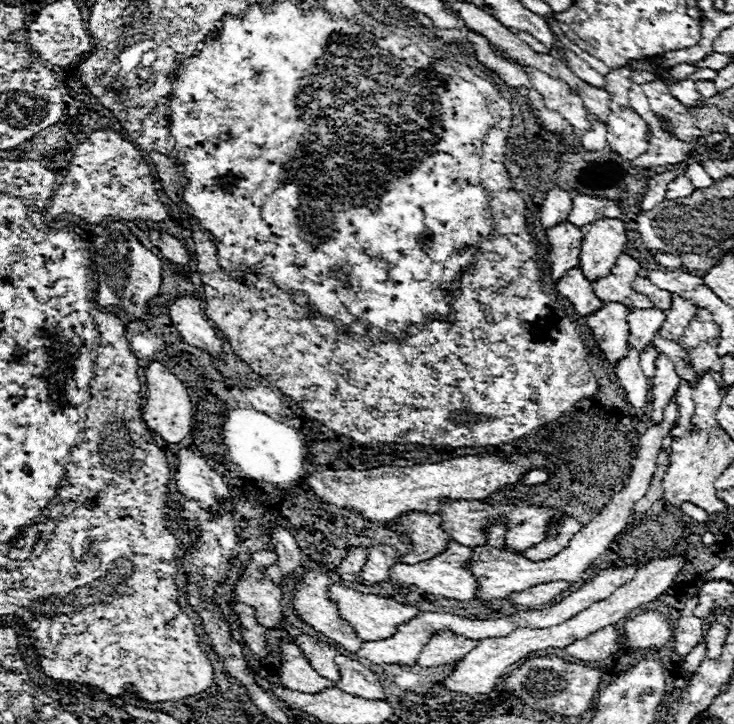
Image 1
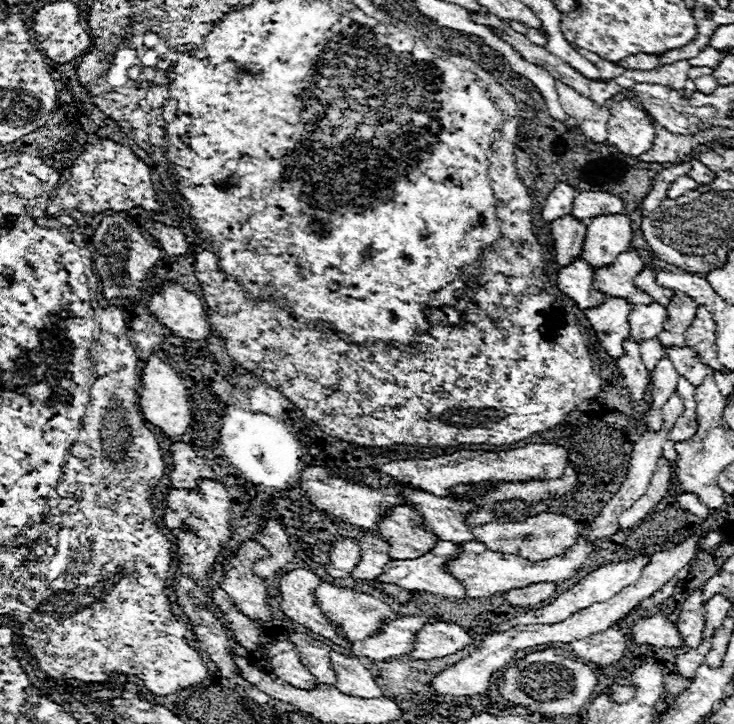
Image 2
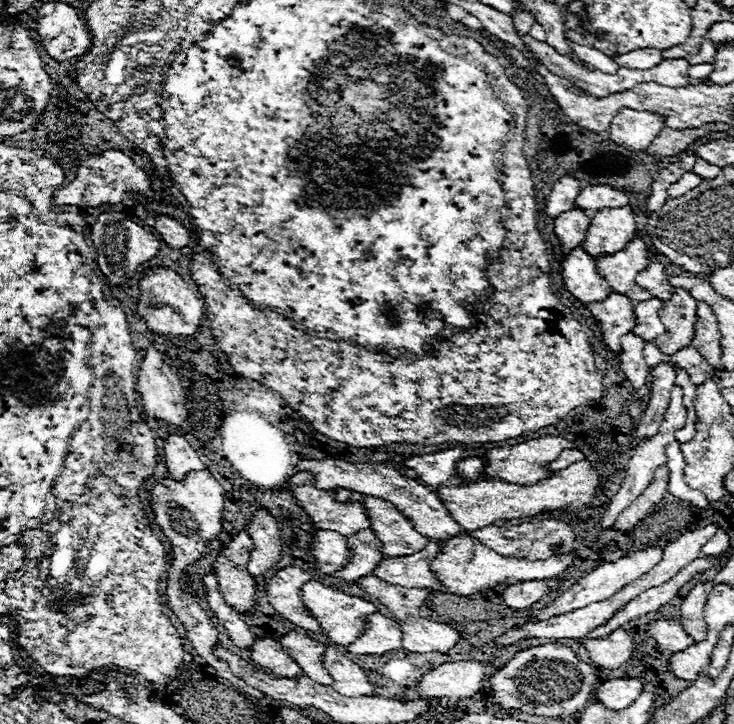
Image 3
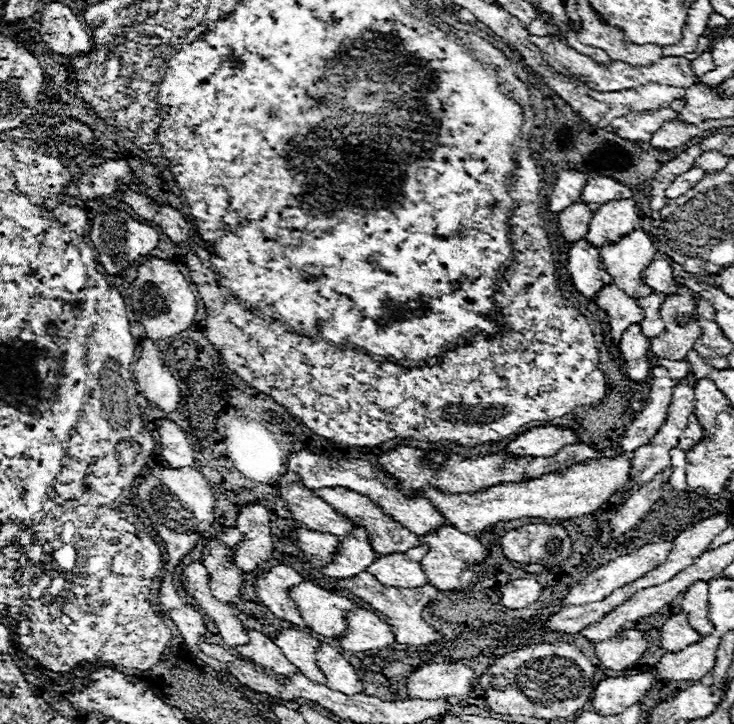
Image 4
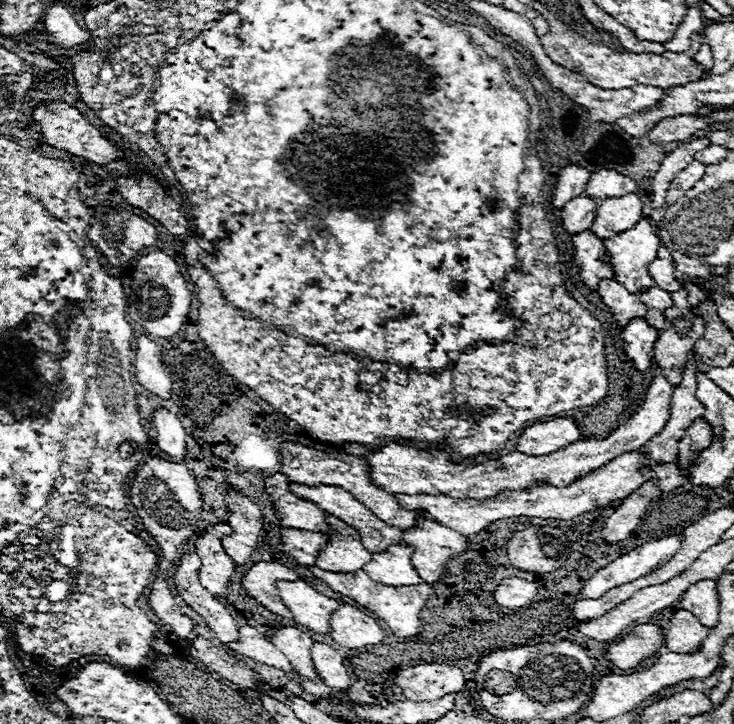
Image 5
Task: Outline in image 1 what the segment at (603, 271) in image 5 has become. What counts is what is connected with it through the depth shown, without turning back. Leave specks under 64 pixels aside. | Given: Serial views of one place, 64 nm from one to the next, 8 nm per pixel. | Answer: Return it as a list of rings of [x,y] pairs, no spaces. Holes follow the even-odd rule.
[[[570,268],[558,282],[556,282],[556,290],[566,296],[576,312],[580,316],[586,316],[588,312],[596,312],[604,302],[594,294],[592,290],[592,282],[584,276],[582,268]]]

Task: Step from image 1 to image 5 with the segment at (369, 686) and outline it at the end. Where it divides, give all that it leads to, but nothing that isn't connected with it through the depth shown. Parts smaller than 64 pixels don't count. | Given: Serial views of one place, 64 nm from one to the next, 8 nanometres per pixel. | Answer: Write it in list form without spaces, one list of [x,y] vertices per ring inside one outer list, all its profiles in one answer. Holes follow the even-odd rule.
[[[314,642],[310,654],[312,654],[314,670],[326,686],[330,686],[330,688],[348,688],[350,686],[350,676],[342,664],[342,656],[334,648],[330,648],[328,644],[322,644],[322,642]]]

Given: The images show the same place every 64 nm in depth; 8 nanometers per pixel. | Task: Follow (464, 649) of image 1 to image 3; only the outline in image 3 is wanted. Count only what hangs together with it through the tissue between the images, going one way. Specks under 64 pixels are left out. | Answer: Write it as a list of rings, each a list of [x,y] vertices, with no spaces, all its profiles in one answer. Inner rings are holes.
[[[362,576],[360,580],[356,580],[356,584],[374,600],[378,600],[380,606],[388,608],[394,616],[394,620],[400,624],[400,632],[402,632],[402,646],[410,652],[448,652],[448,648],[452,648],[460,634],[456,630],[452,630],[448,624],[436,624],[430,622],[426,618],[420,616],[420,606],[426,602],[426,598],[434,592],[430,588],[402,588],[402,586],[394,586],[394,584],[386,584],[384,580],[378,580],[376,576]]]

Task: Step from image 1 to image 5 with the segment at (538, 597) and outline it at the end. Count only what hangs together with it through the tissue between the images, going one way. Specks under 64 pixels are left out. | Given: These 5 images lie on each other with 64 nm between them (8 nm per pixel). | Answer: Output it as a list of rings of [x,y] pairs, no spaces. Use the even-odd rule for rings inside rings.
[[[506,578],[494,590],[494,602],[504,608],[522,608],[524,604],[532,602],[538,594],[536,582],[528,582],[522,578]]]

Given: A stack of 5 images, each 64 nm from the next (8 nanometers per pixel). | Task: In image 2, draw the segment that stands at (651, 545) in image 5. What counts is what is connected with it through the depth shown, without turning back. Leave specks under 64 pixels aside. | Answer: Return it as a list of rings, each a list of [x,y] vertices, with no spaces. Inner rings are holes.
[[[636,556],[628,562],[616,562],[616,564],[606,564],[606,566],[600,566],[598,570],[590,572],[586,578],[582,578],[578,584],[574,584],[572,588],[568,588],[564,594],[560,594],[554,602],[550,602],[548,606],[540,608],[540,610],[530,610],[528,614],[522,614],[506,624],[500,624],[496,628],[496,632],[500,630],[508,630],[510,626],[516,626],[516,624],[554,624],[554,622],[560,622],[560,620],[566,620],[568,616],[572,616],[574,612],[582,610],[582,608],[588,608],[590,604],[594,602],[604,602],[608,598],[612,598],[616,592],[620,592],[624,586],[630,586],[632,582],[636,582],[640,576],[642,576],[642,570],[644,566],[650,562],[650,556]]]

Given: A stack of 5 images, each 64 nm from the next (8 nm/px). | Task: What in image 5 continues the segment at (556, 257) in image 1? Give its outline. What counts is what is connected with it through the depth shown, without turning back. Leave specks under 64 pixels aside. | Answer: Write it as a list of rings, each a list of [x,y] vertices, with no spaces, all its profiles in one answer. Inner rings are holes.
[[[586,194],[576,196],[562,208],[562,224],[570,234],[588,230],[594,218],[596,218],[596,204]]]

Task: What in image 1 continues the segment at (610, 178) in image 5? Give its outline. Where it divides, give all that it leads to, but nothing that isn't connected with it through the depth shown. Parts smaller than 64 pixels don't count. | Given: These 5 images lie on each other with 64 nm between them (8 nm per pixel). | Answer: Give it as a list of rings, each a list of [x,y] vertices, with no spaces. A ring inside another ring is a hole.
[[[576,194],[568,220],[578,228],[582,228],[600,218],[620,218],[620,216],[622,216],[622,208],[618,206],[618,202],[600,196]]]

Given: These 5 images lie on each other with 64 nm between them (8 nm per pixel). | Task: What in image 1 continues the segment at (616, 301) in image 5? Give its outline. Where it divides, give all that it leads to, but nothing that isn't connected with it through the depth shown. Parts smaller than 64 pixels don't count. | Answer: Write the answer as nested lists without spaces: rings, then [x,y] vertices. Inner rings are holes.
[[[612,302],[604,304],[598,312],[586,316],[594,340],[612,364],[616,364],[620,358],[628,354],[628,312],[630,308],[626,308],[624,304]]]

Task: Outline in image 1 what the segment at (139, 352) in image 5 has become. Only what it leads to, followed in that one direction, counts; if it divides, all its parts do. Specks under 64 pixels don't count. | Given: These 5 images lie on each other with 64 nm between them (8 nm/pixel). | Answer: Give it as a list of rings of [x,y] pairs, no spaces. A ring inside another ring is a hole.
[[[150,362],[146,368],[146,398],[142,406],[142,418],[144,422],[156,430],[168,444],[178,444],[182,438],[190,434],[192,424],[192,404],[188,400],[188,392],[184,384],[162,364],[162,362]]]

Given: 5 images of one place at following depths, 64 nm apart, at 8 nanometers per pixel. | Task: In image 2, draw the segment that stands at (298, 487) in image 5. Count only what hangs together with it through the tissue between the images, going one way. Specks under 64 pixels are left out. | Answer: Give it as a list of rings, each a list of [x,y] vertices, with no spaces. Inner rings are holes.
[[[394,506],[392,512],[376,524],[376,530],[390,544],[388,554],[396,560],[422,556],[438,540],[434,534],[422,528],[420,516],[406,506]]]

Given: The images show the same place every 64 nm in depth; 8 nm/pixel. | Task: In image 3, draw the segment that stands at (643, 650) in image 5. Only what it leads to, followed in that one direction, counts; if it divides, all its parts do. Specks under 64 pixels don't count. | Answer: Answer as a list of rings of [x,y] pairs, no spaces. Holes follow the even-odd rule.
[[[622,628],[612,632],[612,636],[606,636],[606,638],[600,638],[600,640],[582,638],[582,644],[588,650],[590,658],[600,668],[610,668],[610,670],[626,664],[636,650],[634,636],[626,630],[622,630]]]

